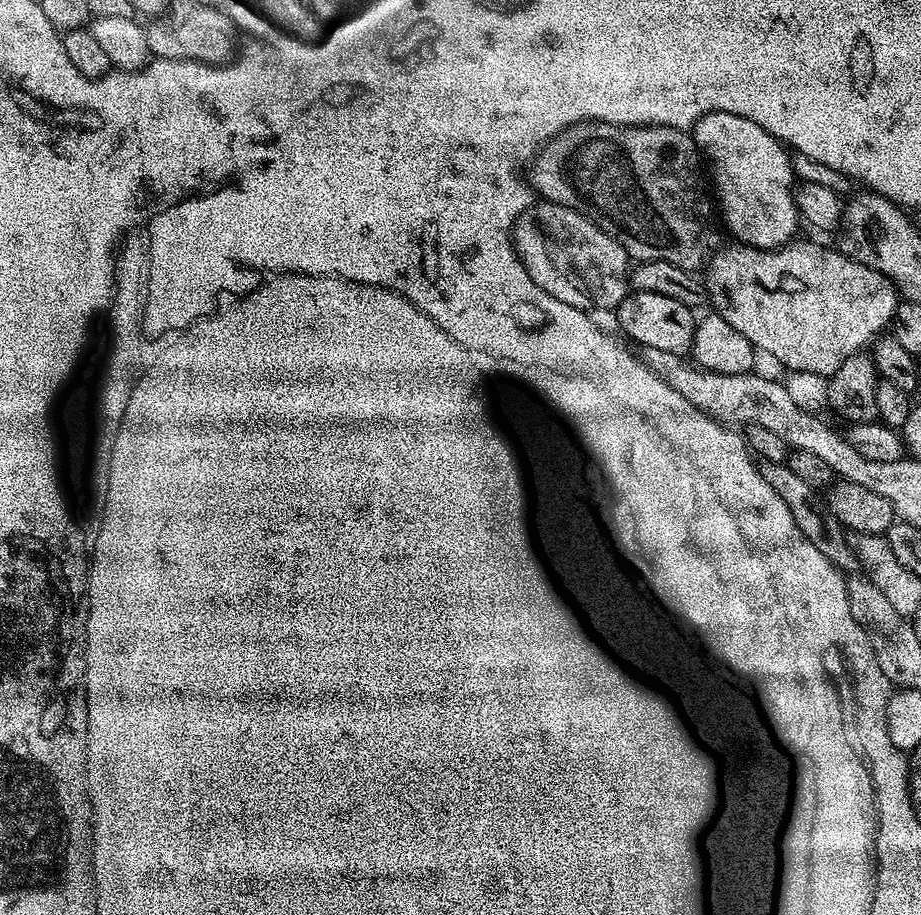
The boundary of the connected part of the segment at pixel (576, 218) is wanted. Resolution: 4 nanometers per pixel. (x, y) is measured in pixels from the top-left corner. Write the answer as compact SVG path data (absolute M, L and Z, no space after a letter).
M534 202L512 226L512 246L515 248L526 274L534 278L546 294L554 294L566 306L592 308L619 308L629 295L630 257L617 240L596 223L561 204Z

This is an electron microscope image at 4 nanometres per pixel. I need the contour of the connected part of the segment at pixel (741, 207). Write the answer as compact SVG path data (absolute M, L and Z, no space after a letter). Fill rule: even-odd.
M707 112L701 120L697 120L690 129L690 135L696 142L697 148L700 149L703 159L712 163L712 172L716 175L716 192L714 188L714 196L718 201L718 212L724 215L724 224L733 232L735 239L742 244L749 244L752 248L780 248L784 244L789 243L797 235L796 224L798 225L798 213L796 210L796 199L794 197L794 177L792 174L792 160L790 152L785 145L779 140L775 140L773 136L766 130L762 130L762 126L758 126L758 122L750 122L750 118L742 118L738 114L726 114L725 112Z

